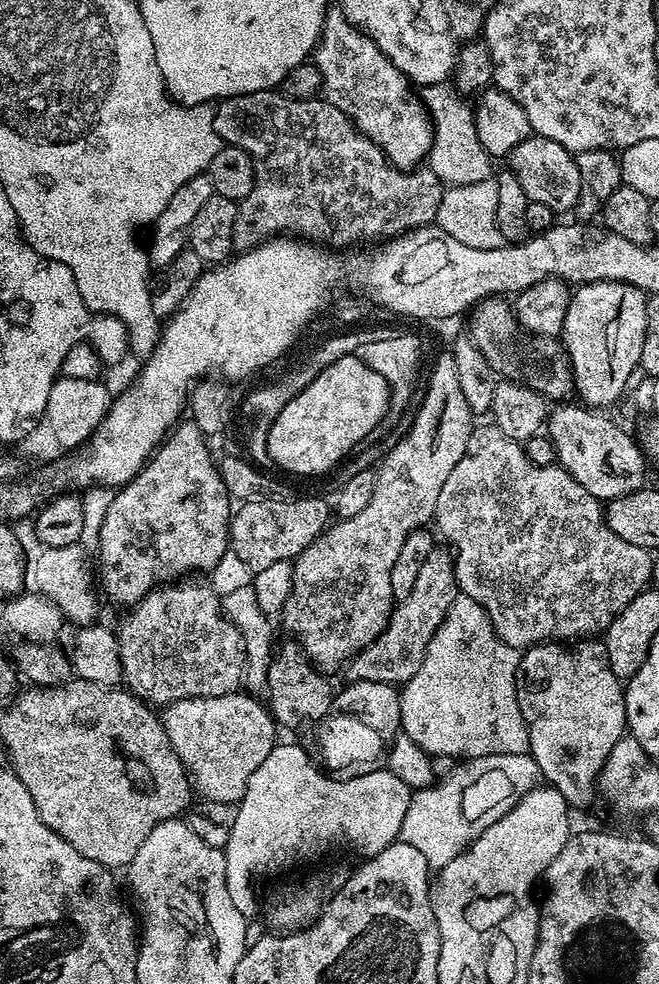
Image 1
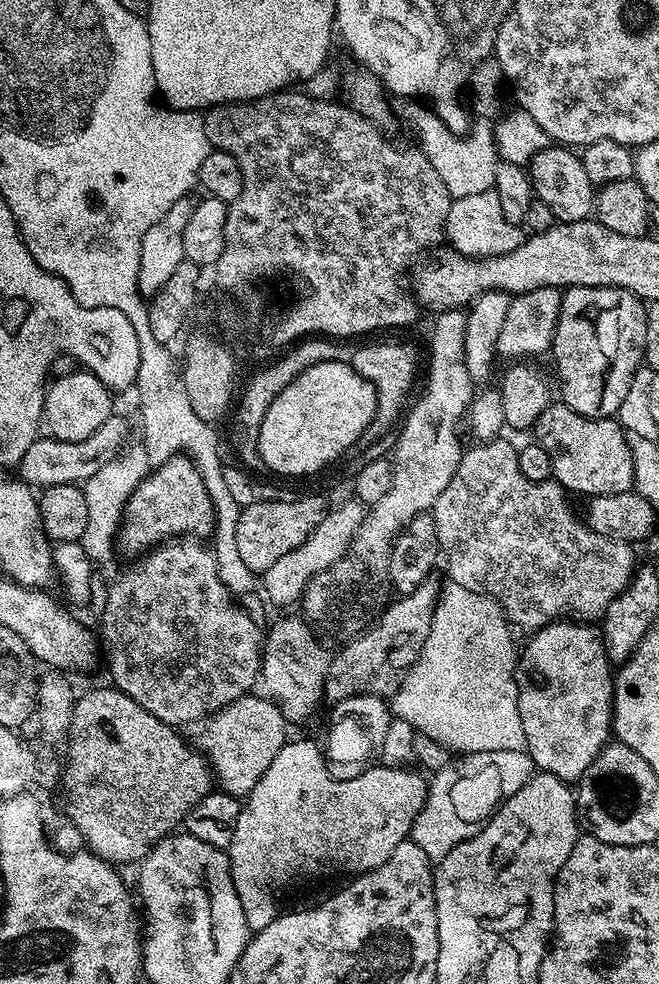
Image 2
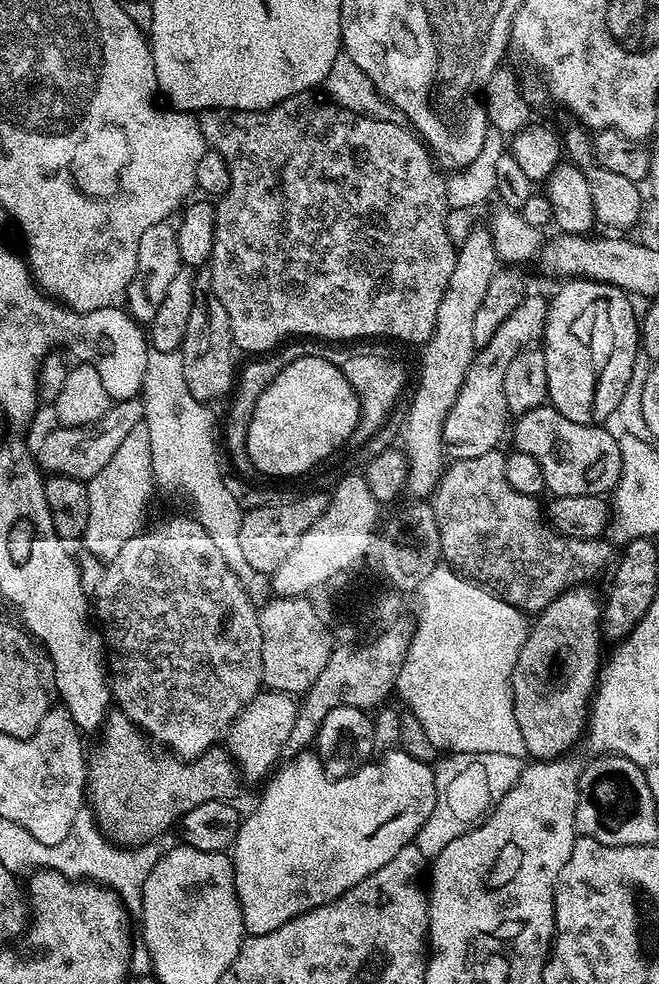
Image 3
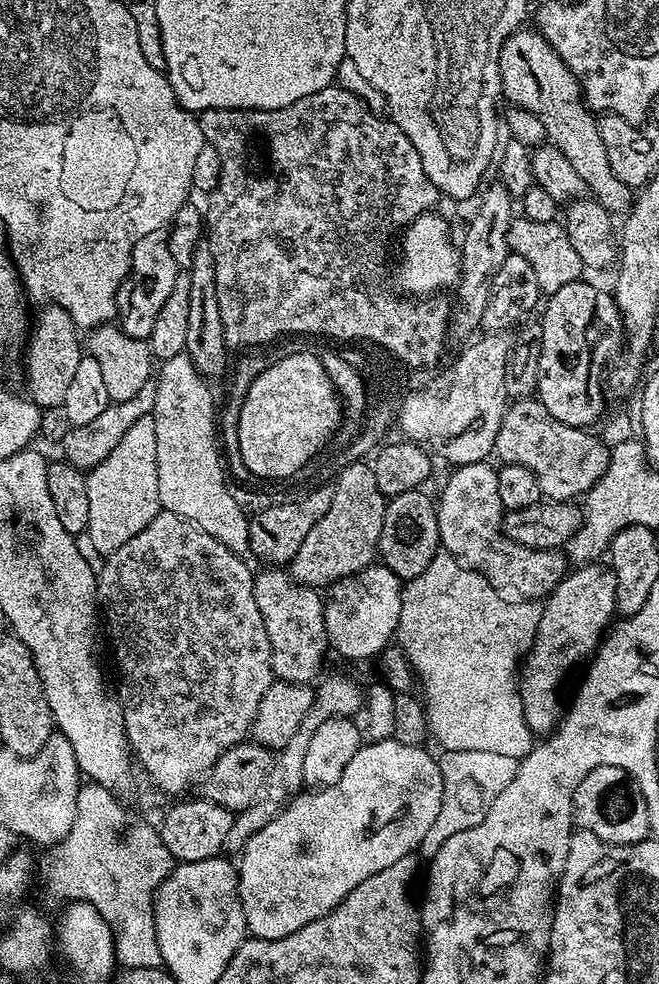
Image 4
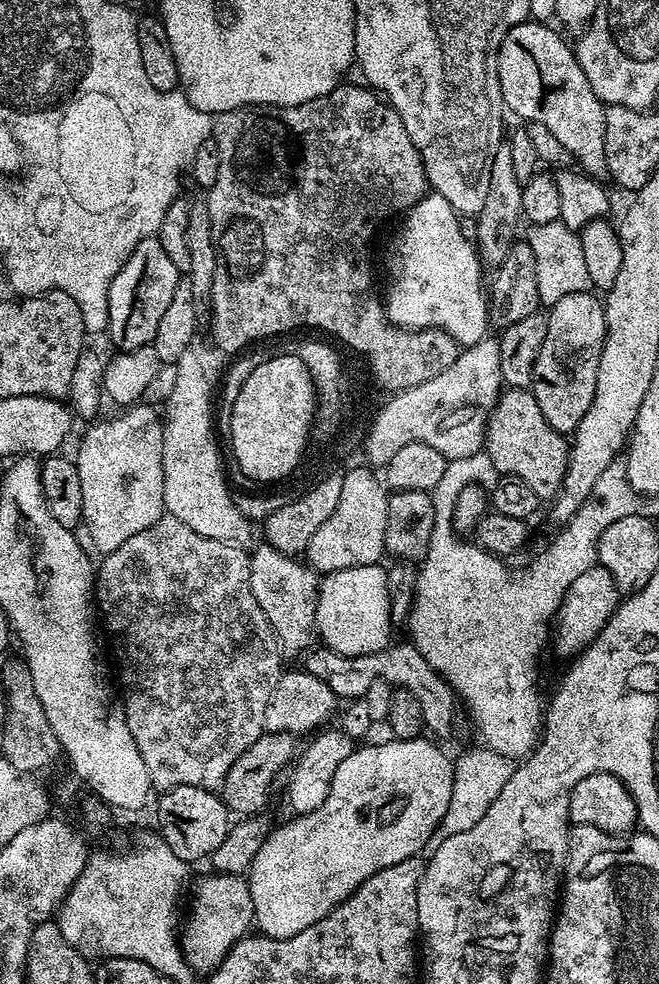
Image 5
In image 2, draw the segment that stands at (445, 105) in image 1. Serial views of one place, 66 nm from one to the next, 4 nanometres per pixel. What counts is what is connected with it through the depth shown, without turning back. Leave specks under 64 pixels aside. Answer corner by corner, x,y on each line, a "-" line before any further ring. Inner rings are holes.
395,97
390,106
398,120
408,120
415,128
420,151
426,154
434,170
441,175
442,182
453,199
493,189
494,173
500,159
493,142
494,126
490,120
477,117
473,121
470,133
461,136
449,130
443,117
438,112
436,114
430,110
431,107
427,103
411,97

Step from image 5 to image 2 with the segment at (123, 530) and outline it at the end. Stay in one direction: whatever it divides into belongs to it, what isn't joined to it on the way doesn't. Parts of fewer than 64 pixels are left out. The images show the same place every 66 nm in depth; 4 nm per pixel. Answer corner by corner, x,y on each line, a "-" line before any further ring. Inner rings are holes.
140,442
129,443
94,478
85,480
82,487
86,494
86,534
82,534
79,544
85,548
93,565
108,564
112,560
112,551
117,551
116,533
120,530
120,519
124,517
124,508
128,505
130,494
147,478
150,471
146,450

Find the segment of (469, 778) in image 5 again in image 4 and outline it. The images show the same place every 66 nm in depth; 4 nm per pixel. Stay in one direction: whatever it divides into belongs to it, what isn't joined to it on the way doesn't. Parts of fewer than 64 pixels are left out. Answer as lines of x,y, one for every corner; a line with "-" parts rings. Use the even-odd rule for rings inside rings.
486,750
445,751
443,755
438,760
442,774
438,818
434,818
434,826
430,826
419,847
419,851
428,858
438,854
446,838
454,838
454,834
462,834
462,830
470,830
470,826
478,826
478,822
486,818
486,810
490,810
490,806
494,806
507,793
520,765
520,761
507,754
494,754

